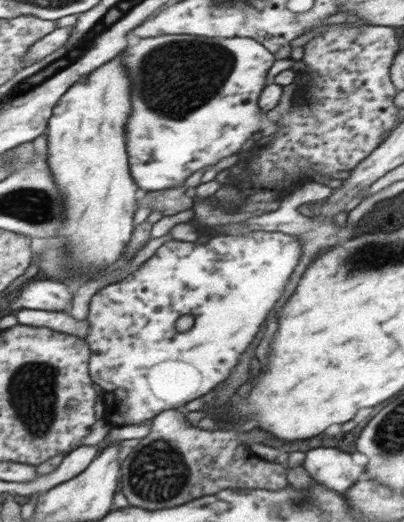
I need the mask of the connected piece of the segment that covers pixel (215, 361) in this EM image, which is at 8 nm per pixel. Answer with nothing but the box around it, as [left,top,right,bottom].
[87,231,303,427]

